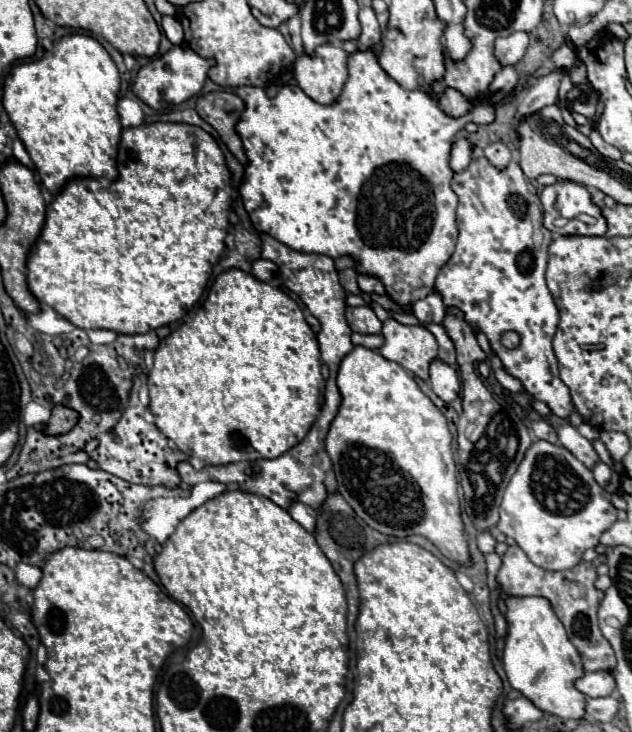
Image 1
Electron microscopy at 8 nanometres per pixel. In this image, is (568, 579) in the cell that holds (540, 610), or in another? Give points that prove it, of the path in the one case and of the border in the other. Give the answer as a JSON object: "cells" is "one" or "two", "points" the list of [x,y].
{"cells":"two","points":[[506,598],[536,596],[547,599],[552,611],[555,612],[561,624],[565,627],[571,644],[579,651],[583,668],[586,672]]}

